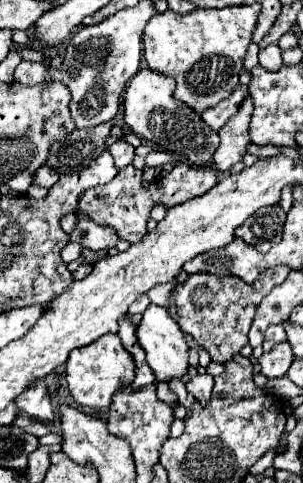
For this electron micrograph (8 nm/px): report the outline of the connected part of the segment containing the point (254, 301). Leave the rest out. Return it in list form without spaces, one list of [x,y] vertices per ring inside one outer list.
[[[273,267],[269,271],[263,271],[253,285],[247,285],[235,275],[189,275],[185,283],[173,289],[173,303],[169,307],[169,313],[173,315],[173,319],[177,319],[183,333],[189,333],[199,345],[207,349],[211,361],[227,363],[247,345],[247,333],[259,303],[271,293],[275,285],[285,281],[287,273],[287,267]]]

